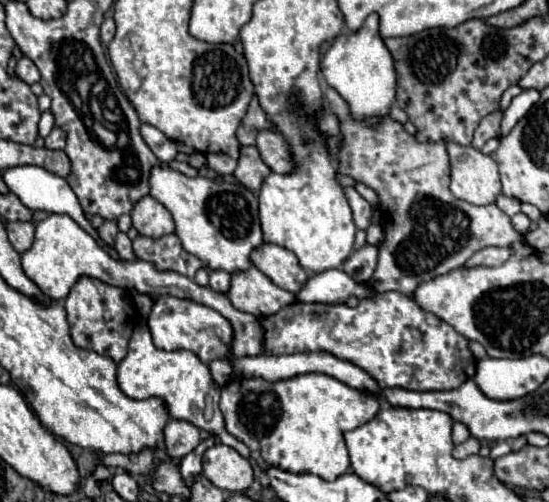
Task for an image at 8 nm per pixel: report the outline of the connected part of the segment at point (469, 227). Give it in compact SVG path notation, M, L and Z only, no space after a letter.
M324 78L322 82L322 92L324 98L328 100L330 112L338 116L340 122L340 134L342 134L342 146L338 152L338 172L344 176L350 176L366 186L370 186L378 198L380 206L384 206L386 220L382 224L384 228L384 242L380 246L380 256L378 256L378 268L370 278L370 286L376 292L402 292L406 296L412 296L416 288L422 282L428 282L436 276L442 276L454 268L464 266L464 262L478 250L486 246L510 246L512 242L522 240L522 236L512 228L510 218L496 206L474 206L468 202L462 202L452 196L448 184L450 184L450 160L446 152L444 142L418 142L412 134L404 130L402 124L398 124L392 118L376 118L368 122L356 122L350 118L350 110L346 100L330 86L324 88Z

